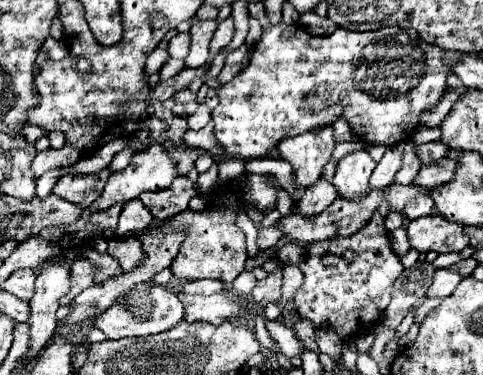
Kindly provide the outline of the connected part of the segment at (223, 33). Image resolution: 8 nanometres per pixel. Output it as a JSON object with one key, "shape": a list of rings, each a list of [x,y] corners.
{"shape":[[[229,16],[227,20],[223,20],[219,26],[217,26],[217,32],[211,40],[211,50],[209,50],[209,60],[207,64],[215,58],[215,54],[219,54],[225,46],[229,46],[229,42],[233,40],[233,34],[235,34],[235,28],[233,28],[233,18]]]}

